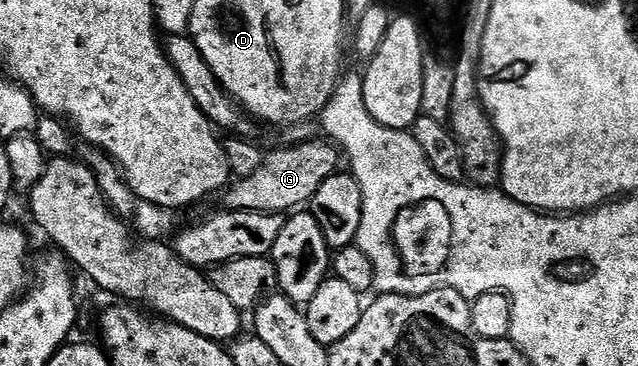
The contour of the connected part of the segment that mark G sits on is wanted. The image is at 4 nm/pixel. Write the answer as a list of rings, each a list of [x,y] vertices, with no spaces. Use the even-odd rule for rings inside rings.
[[[320,139],[309,140],[306,144],[293,144],[290,148],[277,148],[274,152],[266,151],[265,161],[253,174],[234,179],[228,185],[224,193],[224,196],[226,195],[224,207],[242,212],[289,214],[308,205],[313,199],[315,190],[319,190],[325,179],[339,168],[338,149],[328,139]]]

